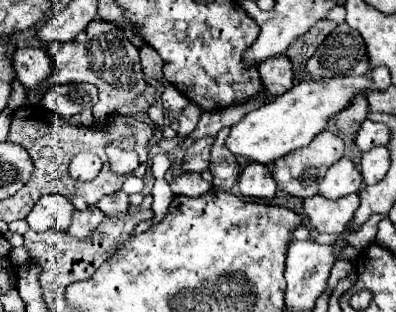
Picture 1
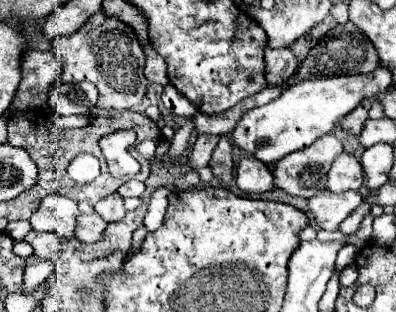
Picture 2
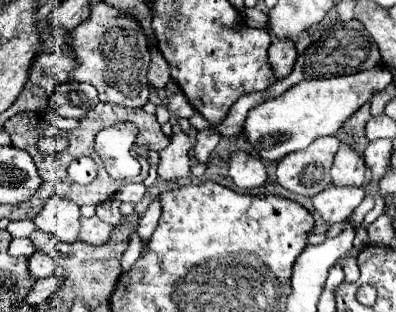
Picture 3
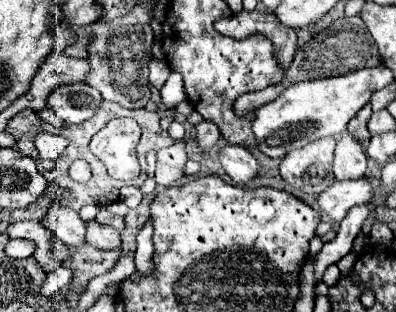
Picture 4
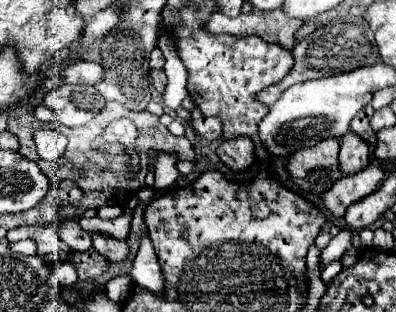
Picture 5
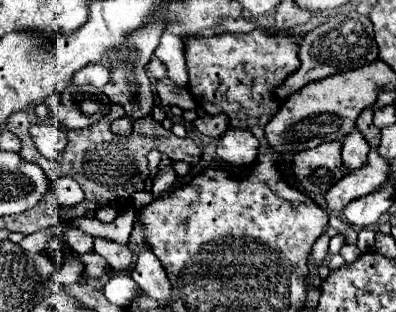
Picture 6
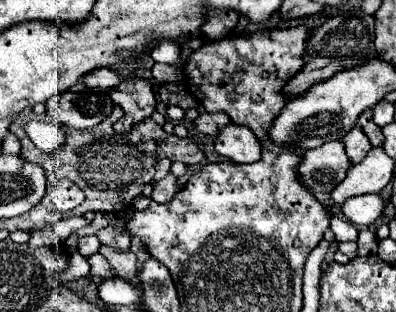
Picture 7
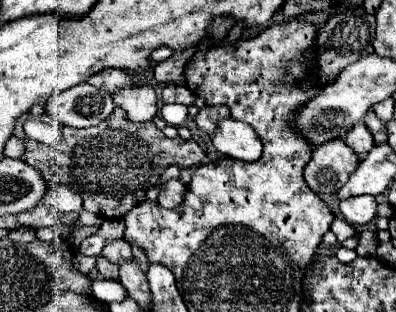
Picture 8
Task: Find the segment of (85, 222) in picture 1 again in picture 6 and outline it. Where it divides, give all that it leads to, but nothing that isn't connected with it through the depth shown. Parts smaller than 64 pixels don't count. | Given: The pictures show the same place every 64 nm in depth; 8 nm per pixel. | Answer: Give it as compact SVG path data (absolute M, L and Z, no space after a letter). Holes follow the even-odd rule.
M96 238L94 242L94 250L104 258L108 260L110 268L114 272L130 272L132 270L132 252L122 246L122 244L114 244L110 240L100 240Z

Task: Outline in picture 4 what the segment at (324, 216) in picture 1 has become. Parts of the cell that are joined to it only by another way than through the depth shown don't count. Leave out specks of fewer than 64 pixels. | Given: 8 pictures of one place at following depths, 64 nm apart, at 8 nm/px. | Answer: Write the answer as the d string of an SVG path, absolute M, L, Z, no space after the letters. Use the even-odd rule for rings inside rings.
M344 180L334 182L330 188L320 192L318 206L322 212L326 212L334 222L342 222L346 212L356 206L372 200L372 186L370 180Z

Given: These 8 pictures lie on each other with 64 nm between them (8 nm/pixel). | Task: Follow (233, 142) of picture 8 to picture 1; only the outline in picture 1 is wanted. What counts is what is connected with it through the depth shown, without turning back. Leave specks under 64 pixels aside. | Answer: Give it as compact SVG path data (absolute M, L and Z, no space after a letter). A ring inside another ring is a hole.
M248 162L238 176L240 192L252 198L272 198L276 194L276 184L266 166L258 162Z

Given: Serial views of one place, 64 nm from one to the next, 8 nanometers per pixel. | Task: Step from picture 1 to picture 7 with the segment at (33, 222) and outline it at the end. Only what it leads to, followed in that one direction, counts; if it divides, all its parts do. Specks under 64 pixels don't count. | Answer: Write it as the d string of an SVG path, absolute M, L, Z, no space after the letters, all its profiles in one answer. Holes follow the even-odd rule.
M86 236L86 238L80 238L78 242L78 252L84 254L84 256L92 256L100 250L100 238L98 236Z

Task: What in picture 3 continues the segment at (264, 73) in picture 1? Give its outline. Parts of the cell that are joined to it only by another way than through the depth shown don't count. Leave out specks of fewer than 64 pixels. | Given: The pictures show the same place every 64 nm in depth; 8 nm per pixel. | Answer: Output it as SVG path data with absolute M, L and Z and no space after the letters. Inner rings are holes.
M272 36L272 44L270 44L270 52L268 52L268 60L274 68L276 78L284 78L292 72L294 60L296 60L296 44L294 40L276 40L276 36Z

